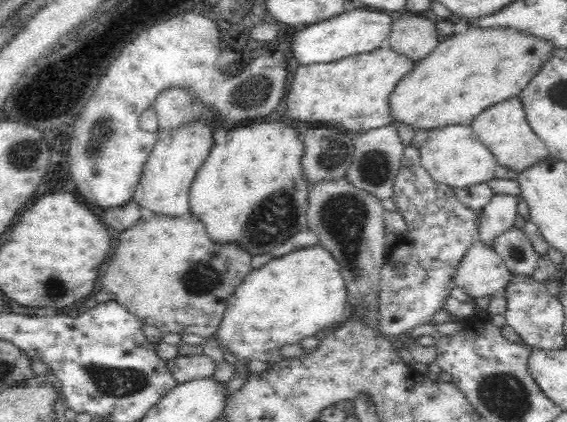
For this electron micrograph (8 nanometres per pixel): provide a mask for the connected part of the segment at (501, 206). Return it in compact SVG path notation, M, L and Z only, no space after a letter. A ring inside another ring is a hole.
M494 194L483 207L477 218L479 240L483 245L493 248L493 238L507 232L517 218L517 196Z

